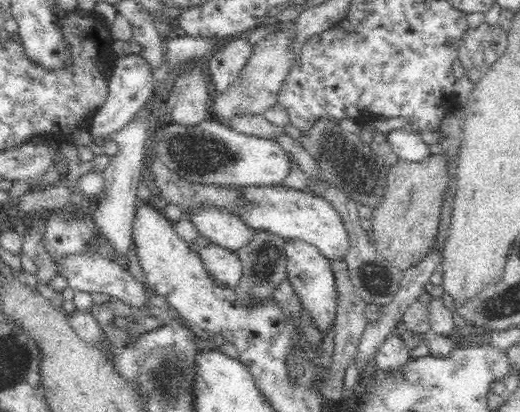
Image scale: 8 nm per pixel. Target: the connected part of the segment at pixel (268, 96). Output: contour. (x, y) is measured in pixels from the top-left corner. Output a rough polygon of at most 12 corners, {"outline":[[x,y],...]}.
{"outline":[[295,21],[256,43],[232,82],[209,103],[229,121],[275,106],[293,65]]}

